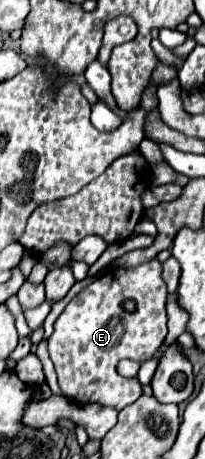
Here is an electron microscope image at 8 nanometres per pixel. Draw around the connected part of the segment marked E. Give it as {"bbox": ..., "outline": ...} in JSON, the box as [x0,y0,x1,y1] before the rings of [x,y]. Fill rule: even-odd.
{"bbox":[49,260,167,410],"outline":[[[151,260],[127,270],[111,268],[111,272],[107,272],[105,276],[89,284],[85,290],[81,290],[55,320],[53,326],[55,330],[49,338],[49,356],[55,364],[61,392],[77,404],[97,402],[103,406],[111,406],[115,410],[123,410],[125,406],[133,404],[141,396],[141,384],[137,378],[119,376],[117,364],[123,358],[137,362],[147,362],[153,358],[153,354],[157,352],[157,348],[163,344],[167,336],[165,300],[167,300],[167,286],[161,278],[159,260]]]}

